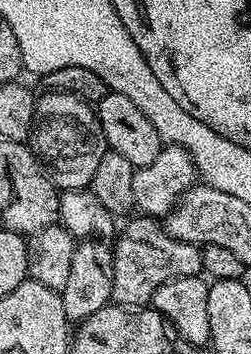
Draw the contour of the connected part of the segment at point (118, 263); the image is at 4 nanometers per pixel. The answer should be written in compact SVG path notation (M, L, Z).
M152 216L137 218L116 238L113 251L113 301L126 307L145 307L155 291L177 277L195 277L202 272L201 249L191 243L176 241Z

